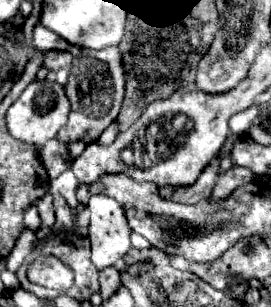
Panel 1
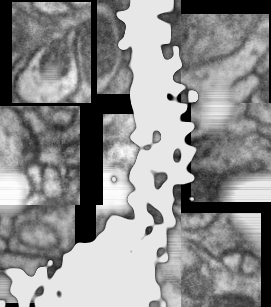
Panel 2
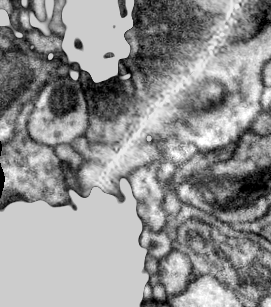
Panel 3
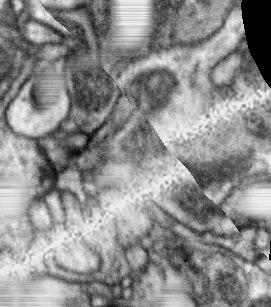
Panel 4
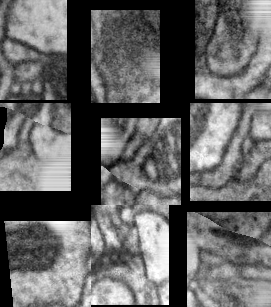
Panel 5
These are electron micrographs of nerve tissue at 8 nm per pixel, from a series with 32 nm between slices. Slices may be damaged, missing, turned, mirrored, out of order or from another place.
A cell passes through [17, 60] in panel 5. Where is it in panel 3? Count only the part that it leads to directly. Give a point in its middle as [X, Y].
[41, 43]

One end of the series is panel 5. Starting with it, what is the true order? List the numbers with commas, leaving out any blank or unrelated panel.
5, 1, 4, 2, 3

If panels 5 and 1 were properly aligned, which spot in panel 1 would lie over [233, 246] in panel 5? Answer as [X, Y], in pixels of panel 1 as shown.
[166, 234]

